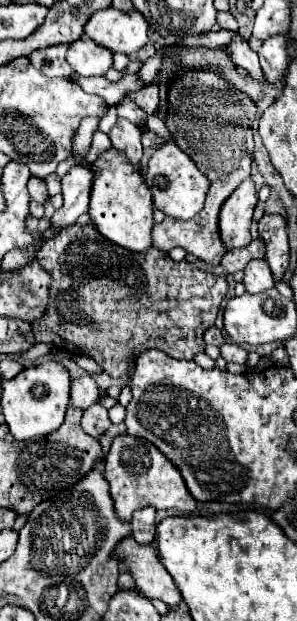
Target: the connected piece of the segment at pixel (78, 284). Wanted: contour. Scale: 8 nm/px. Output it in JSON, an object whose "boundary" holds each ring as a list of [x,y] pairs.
{"boundary":[[[72,225],[60,231],[56,239],[40,247],[36,261],[52,275],[48,307],[40,319],[30,323],[36,343],[52,343],[72,355],[90,357],[110,377],[126,377],[130,355],[142,353],[144,349],[160,349],[174,359],[194,359],[196,353],[204,351],[204,331],[214,325],[218,307],[228,291],[224,275],[202,271],[192,261],[176,263],[156,247],[144,253],[128,251],[102,237],[94,225]]]}

